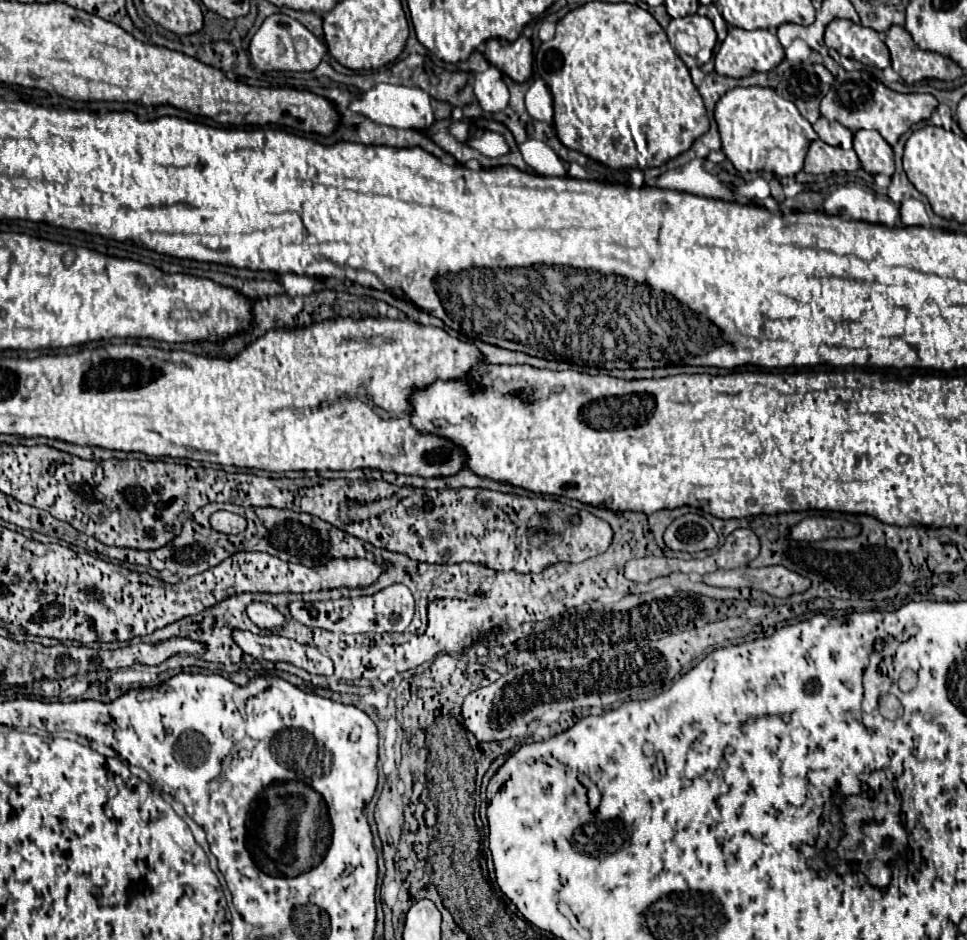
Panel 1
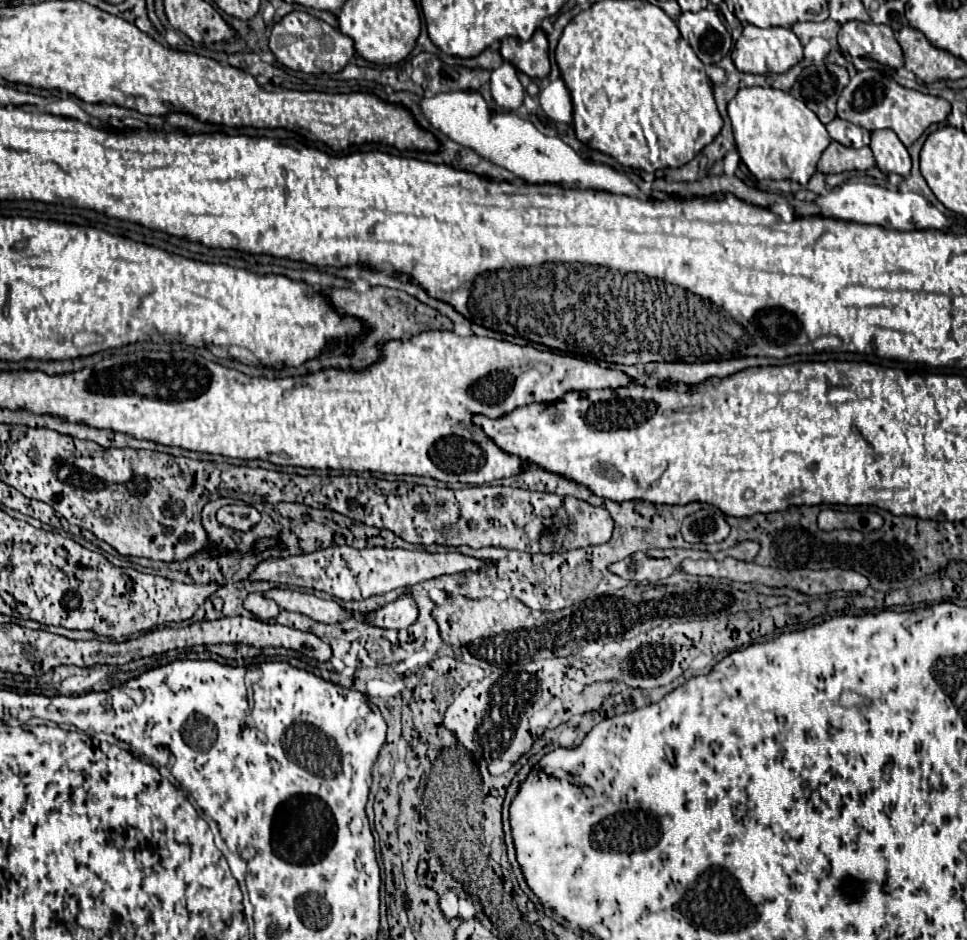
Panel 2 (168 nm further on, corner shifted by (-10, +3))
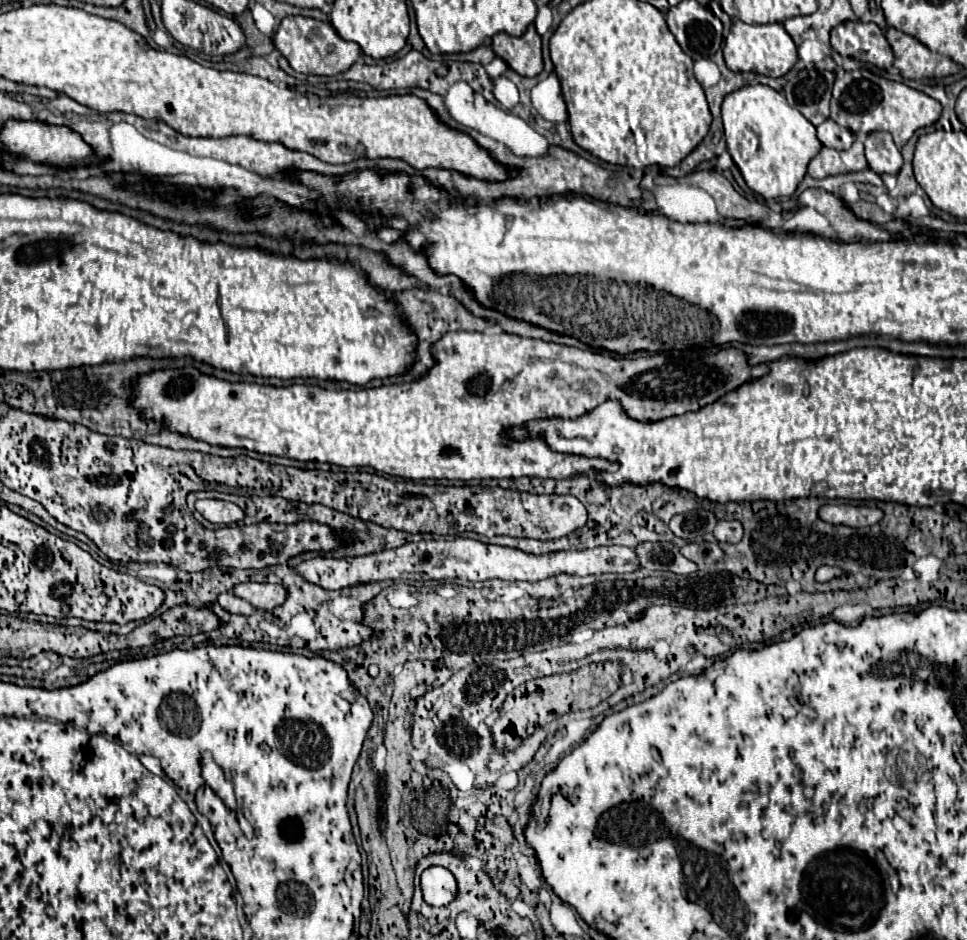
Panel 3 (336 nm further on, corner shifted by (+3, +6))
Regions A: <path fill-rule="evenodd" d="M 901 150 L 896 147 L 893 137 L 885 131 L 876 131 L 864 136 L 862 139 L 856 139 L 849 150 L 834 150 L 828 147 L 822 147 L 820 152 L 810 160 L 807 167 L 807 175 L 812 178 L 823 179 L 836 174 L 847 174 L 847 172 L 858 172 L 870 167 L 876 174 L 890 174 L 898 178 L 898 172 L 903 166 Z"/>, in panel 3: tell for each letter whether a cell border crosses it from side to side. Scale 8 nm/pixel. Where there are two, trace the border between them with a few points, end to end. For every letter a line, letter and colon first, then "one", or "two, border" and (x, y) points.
A: two, border (862, 139), (865, 160), (868, 166)

